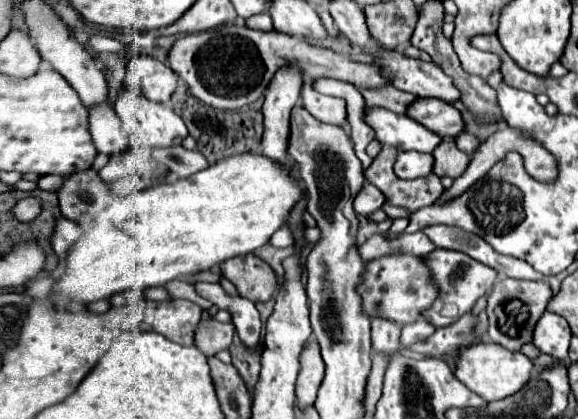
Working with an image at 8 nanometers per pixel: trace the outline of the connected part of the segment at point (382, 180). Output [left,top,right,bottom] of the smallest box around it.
[365,146,443,214]

